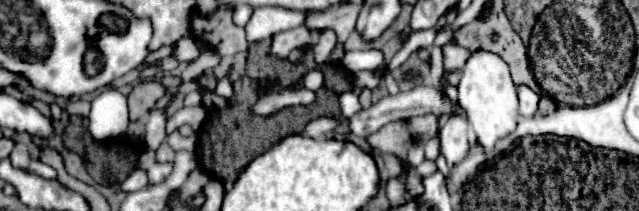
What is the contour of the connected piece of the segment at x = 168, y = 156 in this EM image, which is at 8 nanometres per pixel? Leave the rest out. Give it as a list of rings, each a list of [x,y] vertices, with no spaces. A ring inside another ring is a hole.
[[[162,143],[157,151],[155,151],[156,161],[160,163],[173,163],[176,152],[172,150],[167,143]]]

